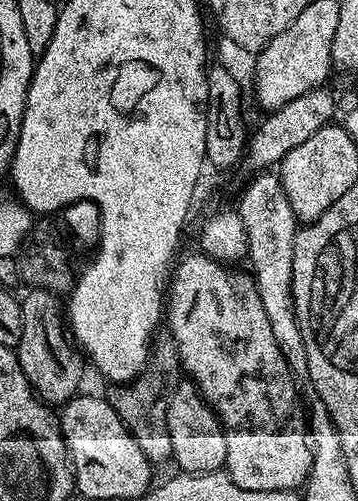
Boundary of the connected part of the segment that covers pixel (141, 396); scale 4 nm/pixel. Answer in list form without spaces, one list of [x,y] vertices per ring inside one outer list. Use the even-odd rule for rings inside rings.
[[[164,327],[152,338],[152,347],[148,354],[147,366],[133,381],[121,384],[110,394],[114,411],[122,419],[124,426],[134,435],[138,447],[142,447],[142,455],[153,463],[168,461],[172,456],[170,435],[168,434],[168,404],[176,386],[182,380],[178,343],[174,339],[172,330]]]

